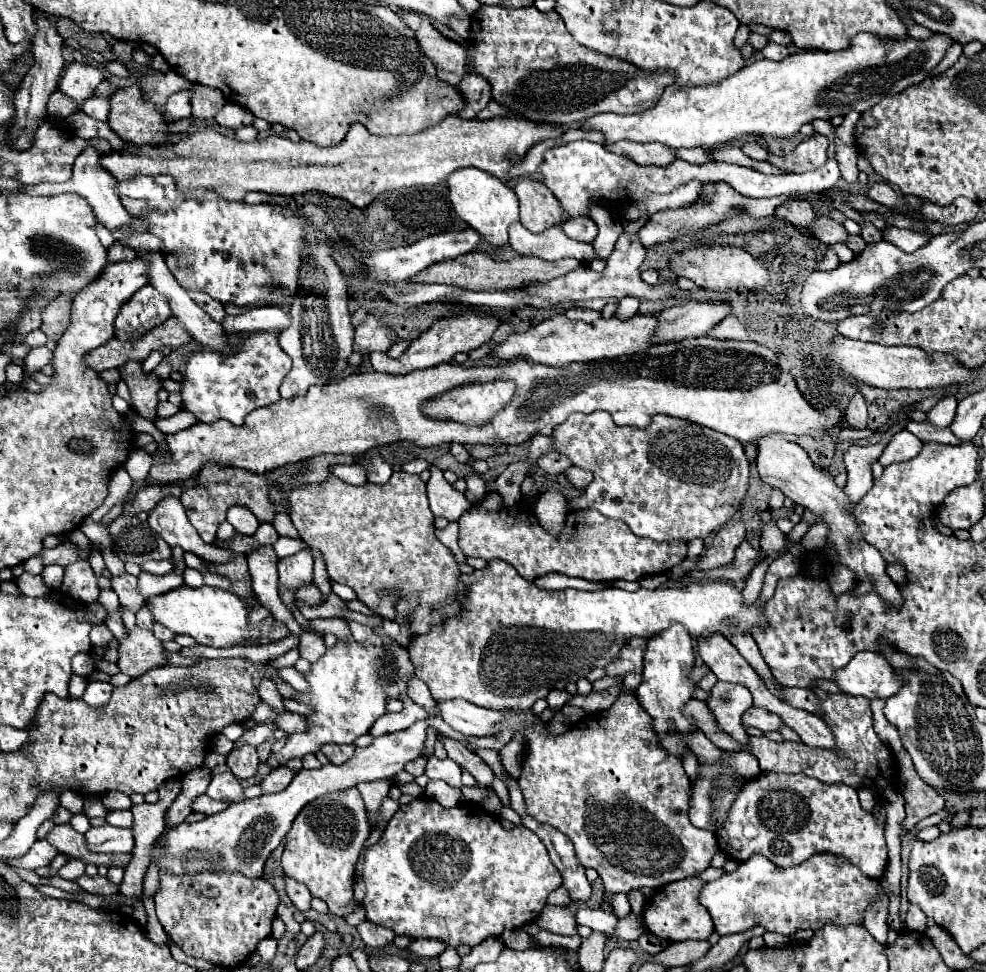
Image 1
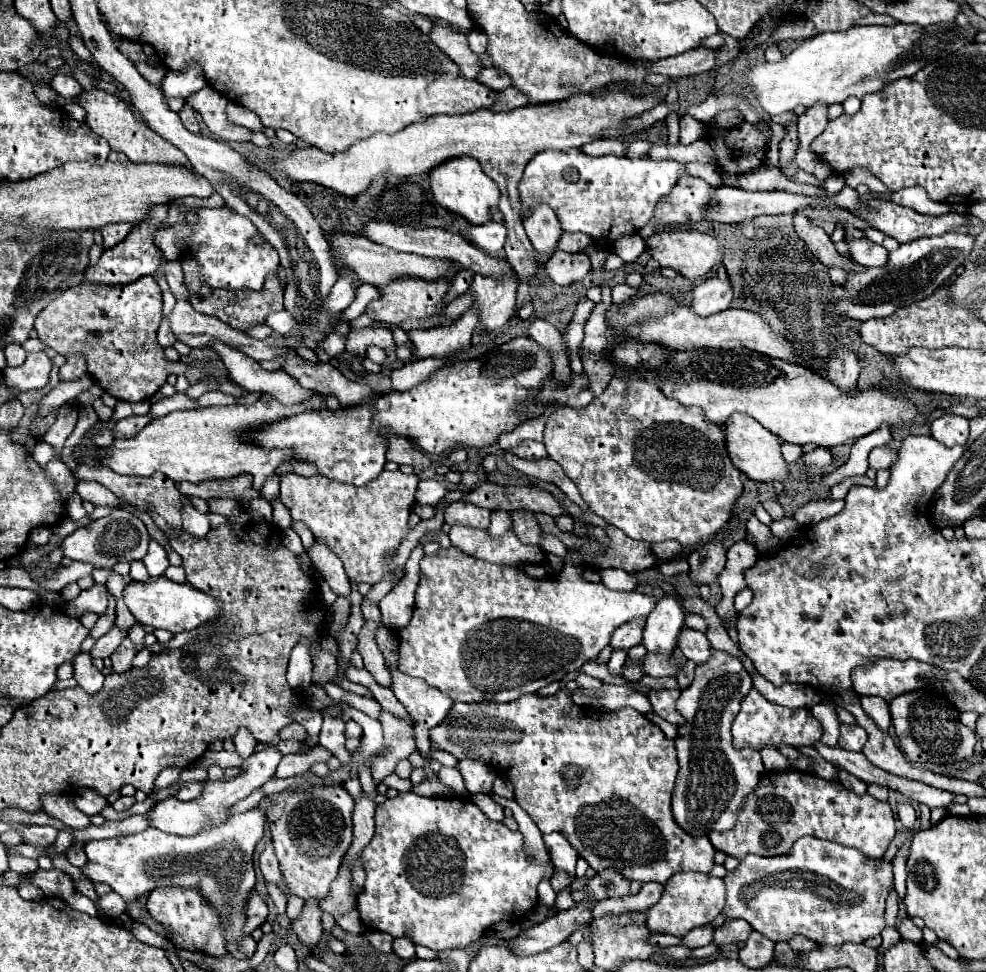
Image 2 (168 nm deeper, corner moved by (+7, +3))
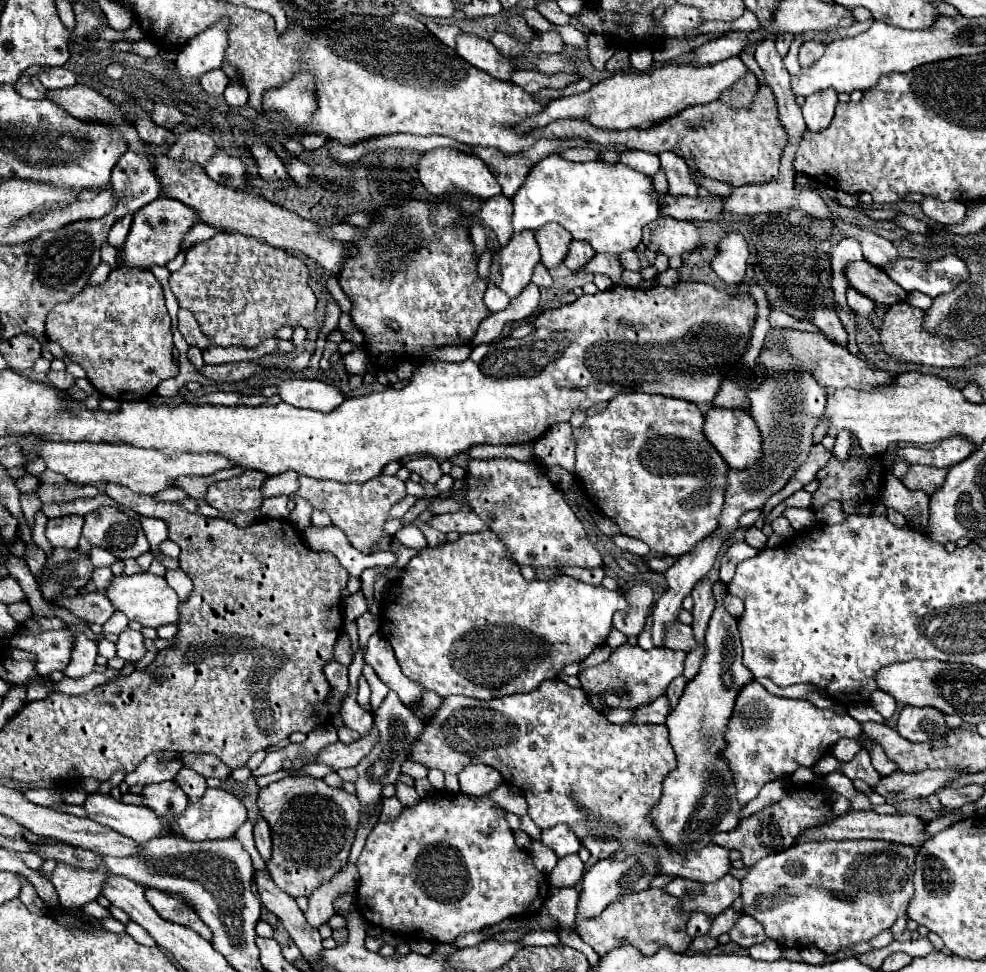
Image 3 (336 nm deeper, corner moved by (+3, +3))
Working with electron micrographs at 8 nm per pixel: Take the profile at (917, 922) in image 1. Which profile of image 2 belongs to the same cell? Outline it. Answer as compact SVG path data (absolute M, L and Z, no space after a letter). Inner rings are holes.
M906 917L902 923L900 923L900 935L902 935L902 939L906 939L906 941L912 941L912 943L920 943L922 941L922 929L918 929L914 923L912 923L912 919L910 917Z

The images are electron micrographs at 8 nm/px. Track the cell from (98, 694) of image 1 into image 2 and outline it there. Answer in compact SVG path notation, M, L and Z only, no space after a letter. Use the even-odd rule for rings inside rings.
M78 653L76 659L72 659L72 667L74 667L74 679L78 681L80 687L84 687L90 695L100 691L104 683L104 675L92 665L90 653Z

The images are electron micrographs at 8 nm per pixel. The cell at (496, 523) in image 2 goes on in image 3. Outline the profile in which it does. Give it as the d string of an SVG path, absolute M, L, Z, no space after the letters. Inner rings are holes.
M482 531L482 533L468 533L468 535L460 535L458 541L454 543L444 543L440 547L426 547L420 551L420 555L416 555L404 569L404 577L400 579L400 583L390 583L386 599L390 603L380 603L380 633L384 635L386 641L390 641L390 645L394 647L396 659L402 667L402 673L410 679L416 679L418 683L422 683L426 689L438 693L440 697L448 697L448 695L464 695L464 697L472 697L472 699L480 699L480 701L488 701L488 699L496 699L496 697L504 697L504 695L512 695L512 693L530 693L536 687L540 687L542 681L548 679L556 679L560 675L560 671L570 665L570 663L580 663L582 659L586 659L594 647L606 643L610 631L612 631L612 615L616 611L626 611L628 603L626 597L618 591L610 591L602 585L588 585L582 583L574 577L568 575L558 575L550 581L526 581L520 575L520 567L512 561L512 557L506 551L506 545L500 543L500 537L494 531Z

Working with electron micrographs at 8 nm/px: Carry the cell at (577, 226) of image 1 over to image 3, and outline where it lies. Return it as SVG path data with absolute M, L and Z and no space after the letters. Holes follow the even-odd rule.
M572 241L570 243L570 251L564 259L564 265L570 269L570 271L580 271L580 267L584 267L584 263L588 263L588 259L592 259L594 251L588 243L584 241Z

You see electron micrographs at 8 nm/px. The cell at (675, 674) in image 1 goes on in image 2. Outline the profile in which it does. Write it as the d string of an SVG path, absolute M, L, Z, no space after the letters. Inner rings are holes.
M664 595L656 607L652 609L652 613L646 619L646 627L644 627L644 639L642 643L646 645L646 649L650 653L672 653L676 649L676 635L680 633L684 625L684 611L680 601L674 595Z

